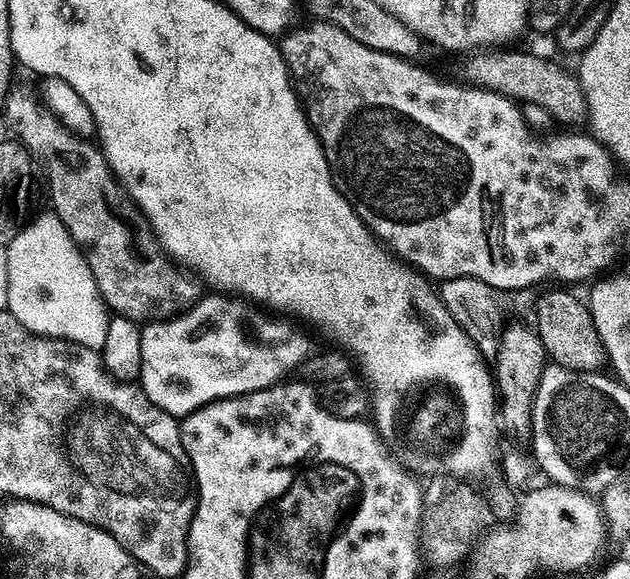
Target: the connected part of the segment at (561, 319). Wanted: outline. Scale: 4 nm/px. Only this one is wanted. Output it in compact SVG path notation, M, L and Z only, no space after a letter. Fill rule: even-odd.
M553 289L545 294L537 303L535 328L552 364L580 373L596 373L606 368L605 348L599 339L589 306L575 294L565 289Z

